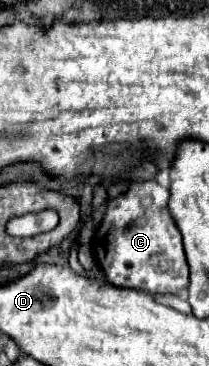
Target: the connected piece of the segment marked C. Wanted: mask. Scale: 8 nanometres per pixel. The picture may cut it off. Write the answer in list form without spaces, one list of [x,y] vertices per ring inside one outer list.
[[[135,181],[115,199],[107,201],[103,221],[95,233],[95,255],[101,271],[117,287],[143,289],[151,295],[177,293],[189,285],[189,265],[181,233],[167,209],[169,191],[157,181]]]

